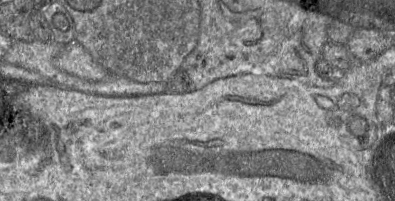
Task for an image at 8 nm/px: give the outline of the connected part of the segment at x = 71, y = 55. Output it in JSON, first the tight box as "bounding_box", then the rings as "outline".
{"bounding_box":[54,39,108,81],"outline":[[[76,39],[63,47],[54,58],[54,65],[69,74],[90,81],[101,81],[108,74]]]}

